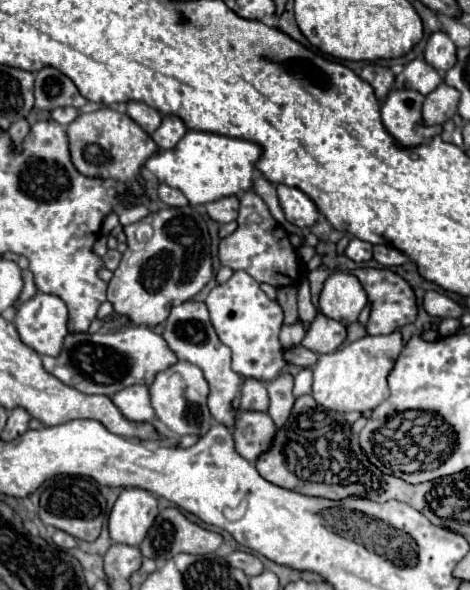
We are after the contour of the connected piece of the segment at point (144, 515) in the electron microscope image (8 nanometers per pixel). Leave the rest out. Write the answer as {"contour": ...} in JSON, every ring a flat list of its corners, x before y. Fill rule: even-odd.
{"contour":[[124,489,108,517,108,531,114,543,140,545,158,515,158,499,144,489]]}

